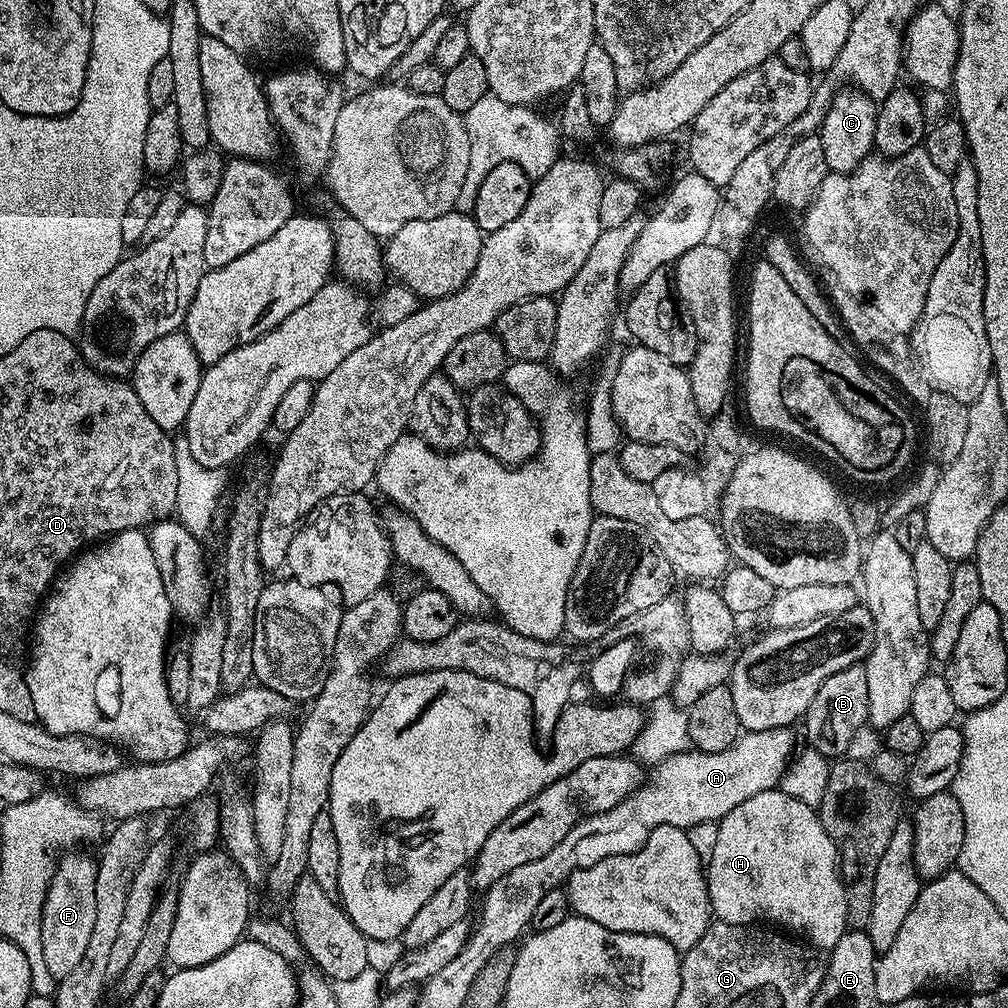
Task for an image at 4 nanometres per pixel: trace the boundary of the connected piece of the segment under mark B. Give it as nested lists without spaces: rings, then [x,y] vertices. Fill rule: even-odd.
[[[863,663],[851,664],[830,674],[830,678],[818,686],[818,694],[814,694],[802,717],[802,724],[808,727],[807,743],[811,747],[817,748],[823,756],[839,757],[840,748],[846,747],[855,738],[856,731],[868,724],[868,691]]]

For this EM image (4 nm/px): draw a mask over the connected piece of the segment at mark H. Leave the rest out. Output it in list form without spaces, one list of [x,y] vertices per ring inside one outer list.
[[[773,790],[754,794],[754,798],[734,806],[717,828],[712,857],[706,860],[708,902],[717,921],[746,925],[767,922],[789,928],[784,930],[797,932],[792,934],[813,949],[823,950],[833,948],[849,931],[848,894],[838,867],[836,843],[826,834],[817,809]]]

